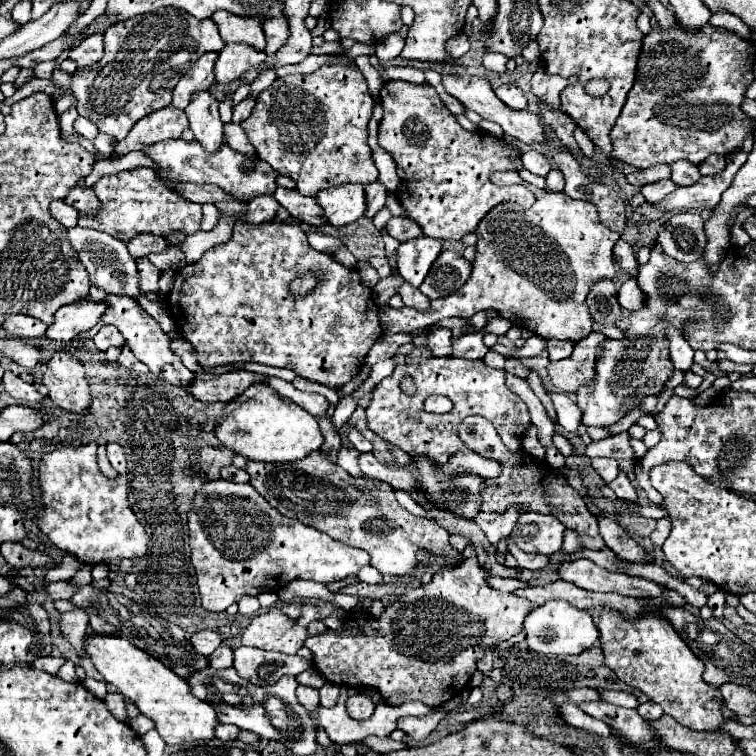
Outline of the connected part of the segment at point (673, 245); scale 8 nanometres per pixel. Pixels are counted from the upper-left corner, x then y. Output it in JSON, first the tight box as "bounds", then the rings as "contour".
{"bounds":[658,212,706,262],"contour":[[[678,212],[658,228],[658,244],[668,256],[680,262],[694,262],[700,260],[706,246],[702,230],[704,220],[698,212]]]}

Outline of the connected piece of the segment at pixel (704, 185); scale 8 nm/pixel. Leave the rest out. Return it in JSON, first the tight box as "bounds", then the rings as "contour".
{"bounds":[656,150,748,212],"contour":[[[738,150],[738,152],[730,154],[726,158],[728,166],[722,172],[718,172],[714,176],[702,176],[696,184],[686,186],[686,188],[678,188],[666,200],[656,204],[656,208],[660,208],[664,212],[714,208],[718,204],[722,192],[726,192],[726,188],[730,186],[730,180],[734,178],[734,172],[738,172],[738,168],[746,162],[746,156],[748,154],[744,150]]]}

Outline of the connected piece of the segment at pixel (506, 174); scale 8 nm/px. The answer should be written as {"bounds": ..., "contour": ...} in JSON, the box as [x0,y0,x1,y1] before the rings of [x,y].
{"bounds":[490,170,526,186],"contour":[[[510,170],[494,172],[494,174],[490,176],[490,180],[492,180],[492,184],[496,184],[496,186],[506,186],[506,184],[526,184],[526,182],[518,176],[518,172],[510,172]]]}

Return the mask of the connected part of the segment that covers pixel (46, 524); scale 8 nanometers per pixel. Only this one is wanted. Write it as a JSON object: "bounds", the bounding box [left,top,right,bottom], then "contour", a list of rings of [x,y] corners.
{"bounds":[36,442,148,564],"contour":[[[96,442],[48,452],[42,456],[38,470],[44,514],[36,524],[54,546],[86,564],[112,562],[116,558],[144,558],[148,554],[148,532],[128,504],[128,480],[126,476],[114,480],[102,476],[96,464]]]}

